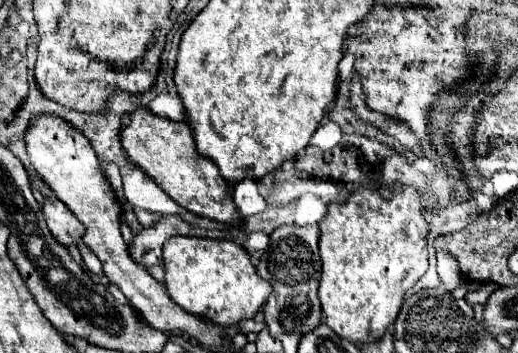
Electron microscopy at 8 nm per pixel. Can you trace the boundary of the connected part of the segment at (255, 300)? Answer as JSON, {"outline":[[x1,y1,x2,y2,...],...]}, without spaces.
{"outline":[[176,235,164,243,164,269,166,269,166,289,170,297,192,315,206,315,218,325,236,325,240,319,252,319,260,305,266,303,272,287,268,281,258,277,256,267,250,261,248,251,230,239,202,239,202,237,182,237]]}

